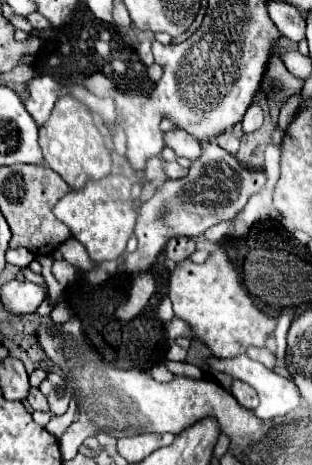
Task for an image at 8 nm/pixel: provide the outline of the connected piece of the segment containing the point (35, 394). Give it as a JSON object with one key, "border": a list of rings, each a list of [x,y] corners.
{"border":[[[30,386],[30,392],[28,392],[28,404],[32,406],[32,410],[48,410],[48,402],[46,402],[46,398],[42,396],[42,392],[38,390],[38,388],[34,388],[34,386]]]}

